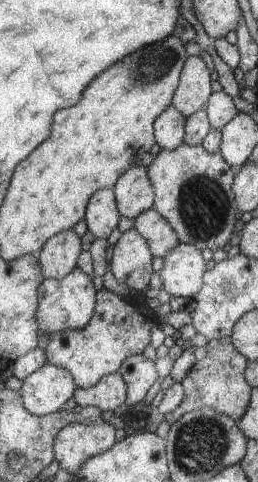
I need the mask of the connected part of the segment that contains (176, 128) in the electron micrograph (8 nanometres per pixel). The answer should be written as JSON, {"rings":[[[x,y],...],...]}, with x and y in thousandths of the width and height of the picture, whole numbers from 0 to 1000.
{"rings":[[[671,216],[632,234],[632,245],[601,253],[601,286],[640,311],[686,311],[721,282],[717,241]]]}

